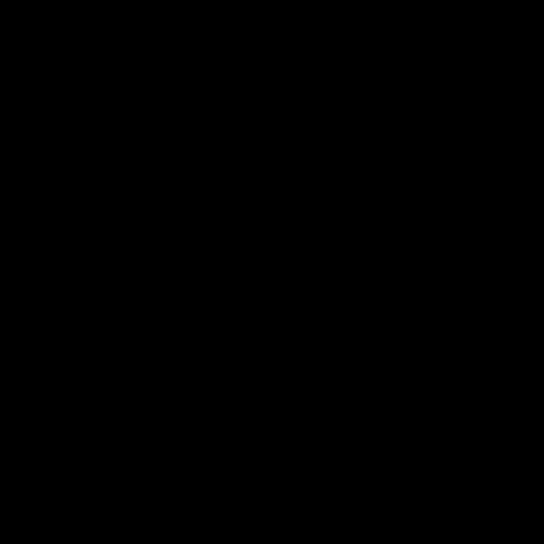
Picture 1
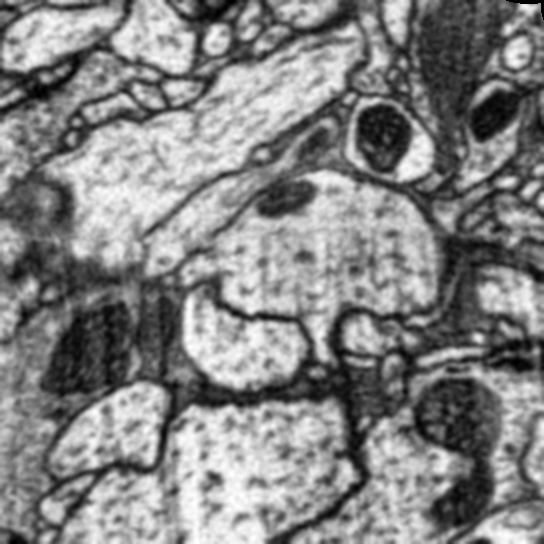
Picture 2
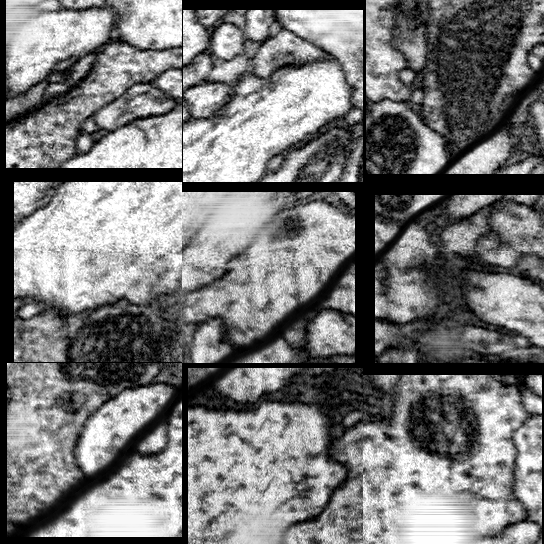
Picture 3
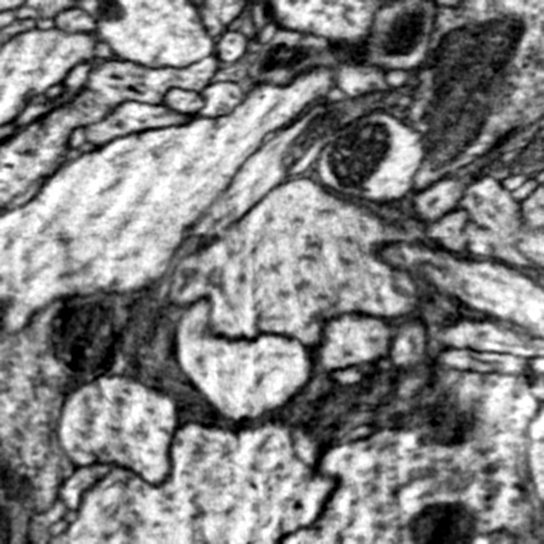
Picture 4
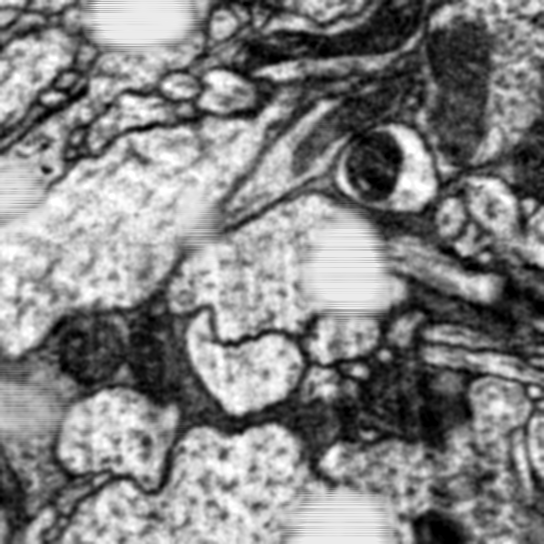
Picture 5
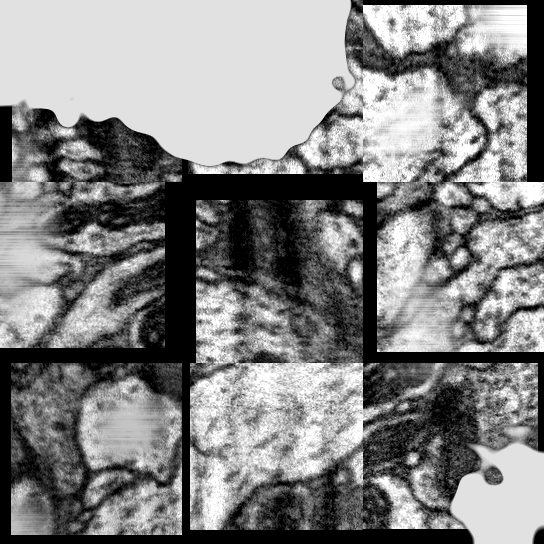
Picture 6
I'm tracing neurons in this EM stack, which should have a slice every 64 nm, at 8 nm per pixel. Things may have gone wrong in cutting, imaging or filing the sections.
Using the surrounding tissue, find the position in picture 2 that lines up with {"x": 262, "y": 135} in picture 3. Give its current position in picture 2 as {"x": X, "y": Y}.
{"x": 250, "y": 125}

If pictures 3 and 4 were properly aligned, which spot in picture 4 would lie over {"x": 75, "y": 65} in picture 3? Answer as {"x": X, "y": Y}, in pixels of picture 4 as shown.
{"x": 63, "y": 79}

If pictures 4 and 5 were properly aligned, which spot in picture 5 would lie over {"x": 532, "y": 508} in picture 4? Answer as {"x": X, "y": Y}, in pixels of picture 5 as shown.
{"x": 531, "y": 517}

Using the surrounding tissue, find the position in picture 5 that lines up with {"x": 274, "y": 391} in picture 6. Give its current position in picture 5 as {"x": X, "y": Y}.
{"x": 82, "y": 226}

